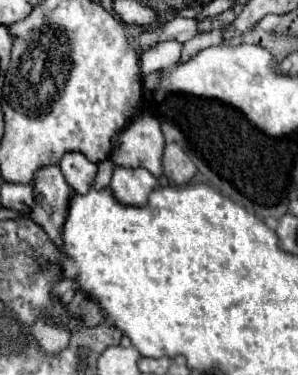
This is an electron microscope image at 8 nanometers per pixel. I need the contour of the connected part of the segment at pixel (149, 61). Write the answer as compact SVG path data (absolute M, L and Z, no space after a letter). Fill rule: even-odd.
M166 41L156 45L154 49L146 51L140 59L140 67L142 67L142 75L146 77L148 73L156 71L156 69L166 69L166 67L174 67L180 59L180 51L182 51L182 43L180 41Z

